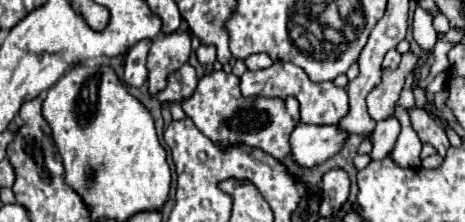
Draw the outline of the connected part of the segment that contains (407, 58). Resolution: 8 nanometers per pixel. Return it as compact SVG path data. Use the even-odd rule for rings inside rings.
M407 52L403 54L397 70L383 70L381 84L375 86L367 96L367 110L373 120L383 120L387 116L393 116L395 104L403 90L405 76L415 68L417 62L419 62L419 54Z

